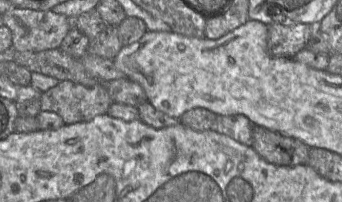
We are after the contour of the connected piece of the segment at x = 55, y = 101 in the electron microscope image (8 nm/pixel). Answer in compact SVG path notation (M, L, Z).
M69 80L42 92L40 99L41 110L57 113L65 124L86 122L107 114L113 103L105 84L86 87Z

